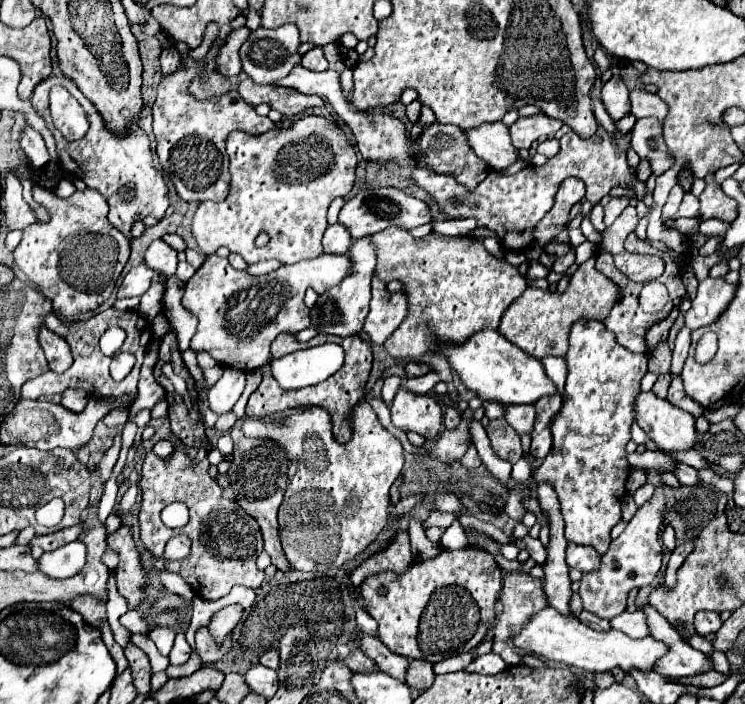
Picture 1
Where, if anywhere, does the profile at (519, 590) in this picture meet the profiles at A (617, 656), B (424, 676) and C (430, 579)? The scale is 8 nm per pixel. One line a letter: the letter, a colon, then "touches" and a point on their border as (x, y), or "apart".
A: touches (528, 620)
B: apart
C: touches (497, 600)

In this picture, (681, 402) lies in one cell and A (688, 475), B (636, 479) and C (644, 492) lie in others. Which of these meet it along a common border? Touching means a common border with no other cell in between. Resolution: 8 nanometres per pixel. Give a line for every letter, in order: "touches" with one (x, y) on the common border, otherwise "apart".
A: apart
B: apart
C: apart

